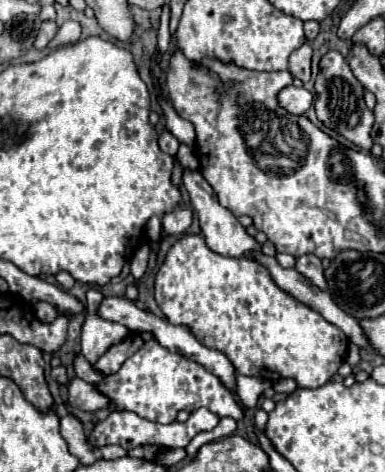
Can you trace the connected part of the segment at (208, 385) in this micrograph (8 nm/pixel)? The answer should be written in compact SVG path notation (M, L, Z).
M155 338L147 340L141 350L137 350L131 358L125 360L119 372L107 376L105 382L97 384L97 388L105 396L109 396L109 400L113 402L113 410L131 410L141 418L159 424L173 422L179 410L193 412L201 406L209 408L221 418L245 418L243 406L235 402L231 392L221 384L221 380L215 374L211 374L201 364L179 356L177 352L169 352Z

